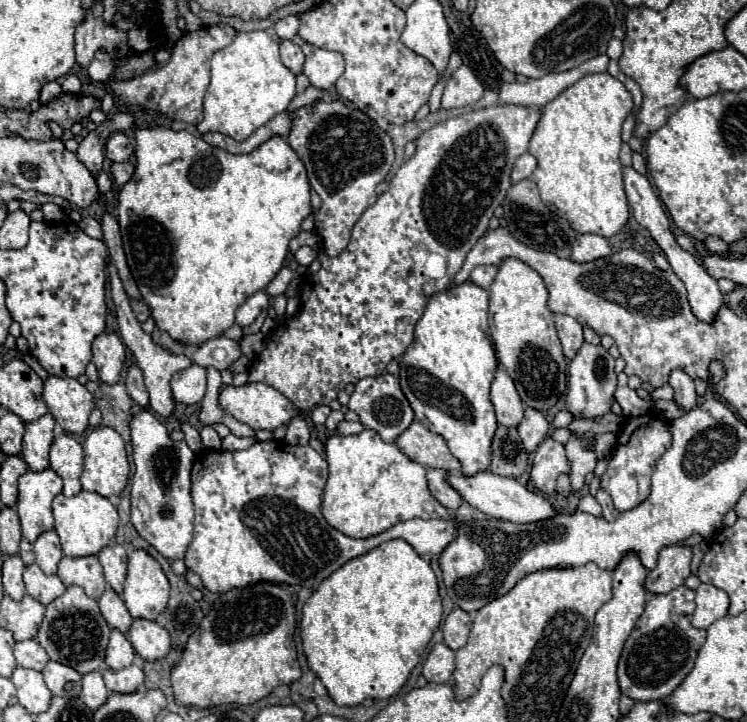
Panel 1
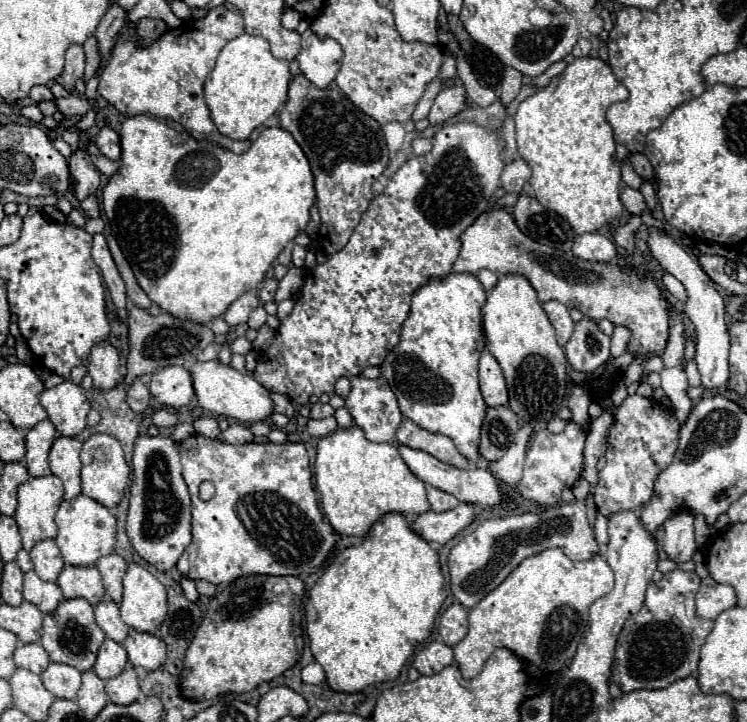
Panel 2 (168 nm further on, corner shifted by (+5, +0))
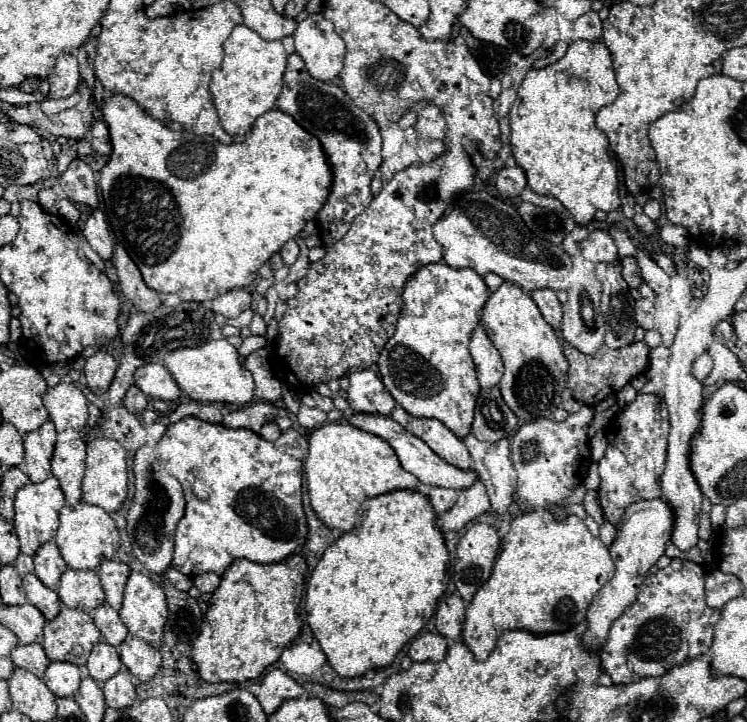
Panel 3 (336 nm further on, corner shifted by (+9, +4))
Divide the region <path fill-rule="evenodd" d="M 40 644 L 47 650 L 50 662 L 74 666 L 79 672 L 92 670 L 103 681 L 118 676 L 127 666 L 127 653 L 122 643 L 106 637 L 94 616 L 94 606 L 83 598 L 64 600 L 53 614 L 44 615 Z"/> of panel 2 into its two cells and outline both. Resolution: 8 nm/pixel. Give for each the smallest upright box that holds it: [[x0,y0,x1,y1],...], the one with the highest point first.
[[40,598,106,672],[92,637,128,681]]

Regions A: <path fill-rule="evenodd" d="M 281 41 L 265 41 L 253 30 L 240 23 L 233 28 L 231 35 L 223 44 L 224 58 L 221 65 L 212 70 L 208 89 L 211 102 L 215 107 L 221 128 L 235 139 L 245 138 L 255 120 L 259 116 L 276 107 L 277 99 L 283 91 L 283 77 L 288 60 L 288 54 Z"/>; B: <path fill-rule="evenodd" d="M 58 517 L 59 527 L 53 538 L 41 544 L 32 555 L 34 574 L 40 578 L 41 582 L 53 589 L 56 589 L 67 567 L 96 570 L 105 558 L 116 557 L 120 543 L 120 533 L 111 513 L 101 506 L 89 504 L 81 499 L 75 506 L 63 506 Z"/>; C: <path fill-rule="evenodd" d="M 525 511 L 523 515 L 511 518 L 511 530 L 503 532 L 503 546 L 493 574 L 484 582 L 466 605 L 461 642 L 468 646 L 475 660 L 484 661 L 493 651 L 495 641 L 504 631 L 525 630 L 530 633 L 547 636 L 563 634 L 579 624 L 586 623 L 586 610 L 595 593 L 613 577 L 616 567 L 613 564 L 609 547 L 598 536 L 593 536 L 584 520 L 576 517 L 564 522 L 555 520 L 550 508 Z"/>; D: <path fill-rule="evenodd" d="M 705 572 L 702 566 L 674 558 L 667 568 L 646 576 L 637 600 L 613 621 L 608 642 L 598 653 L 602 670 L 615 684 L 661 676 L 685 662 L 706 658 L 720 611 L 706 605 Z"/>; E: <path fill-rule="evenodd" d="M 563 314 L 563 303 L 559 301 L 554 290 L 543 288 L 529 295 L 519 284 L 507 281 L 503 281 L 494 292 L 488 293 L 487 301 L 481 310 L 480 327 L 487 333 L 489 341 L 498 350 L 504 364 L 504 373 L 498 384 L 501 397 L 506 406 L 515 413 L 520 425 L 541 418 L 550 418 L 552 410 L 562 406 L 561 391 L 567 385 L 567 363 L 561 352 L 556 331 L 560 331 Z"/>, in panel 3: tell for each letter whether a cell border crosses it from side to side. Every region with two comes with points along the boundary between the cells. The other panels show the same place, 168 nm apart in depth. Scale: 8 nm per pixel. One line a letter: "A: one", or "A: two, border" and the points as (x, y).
A: one
B: two, border (51, 539), (56, 543), (62, 558), (68, 566)
C: one
D: one
E: two, border (530, 294), (540, 311), (542, 319), (555, 331)

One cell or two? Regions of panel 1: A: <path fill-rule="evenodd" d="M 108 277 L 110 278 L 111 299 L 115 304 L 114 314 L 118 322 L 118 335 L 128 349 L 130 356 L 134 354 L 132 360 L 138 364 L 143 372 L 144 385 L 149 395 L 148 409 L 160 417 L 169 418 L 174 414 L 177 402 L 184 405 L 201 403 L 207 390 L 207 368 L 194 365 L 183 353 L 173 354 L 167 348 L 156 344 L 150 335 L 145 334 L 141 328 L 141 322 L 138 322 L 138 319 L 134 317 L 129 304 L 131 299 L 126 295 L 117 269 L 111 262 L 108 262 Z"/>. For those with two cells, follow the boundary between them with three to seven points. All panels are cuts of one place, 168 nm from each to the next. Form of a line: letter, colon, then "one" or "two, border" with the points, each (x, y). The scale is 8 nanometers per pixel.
A: two, border (192, 362), (188, 367), (179, 370), (170, 379), (170, 393), (176, 402)

